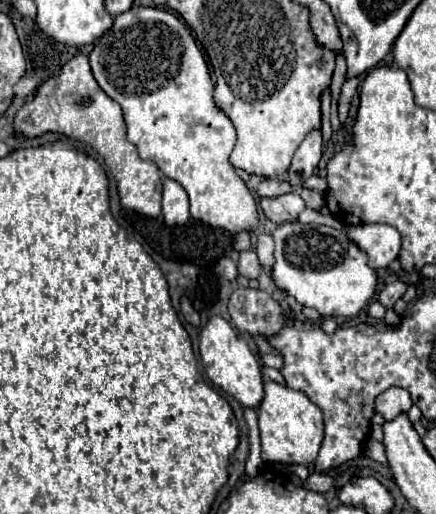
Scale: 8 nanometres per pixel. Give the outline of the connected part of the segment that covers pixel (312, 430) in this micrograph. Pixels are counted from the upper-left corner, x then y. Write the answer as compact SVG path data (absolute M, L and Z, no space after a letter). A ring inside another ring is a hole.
M267 381L265 397L257 407L257 415L263 461L311 465L317 459L317 451L323 439L323 413L303 391L289 389L287 385L275 381Z

